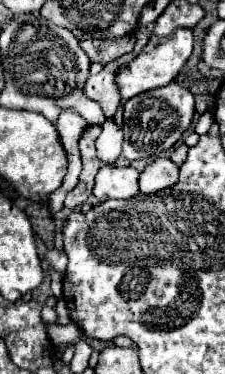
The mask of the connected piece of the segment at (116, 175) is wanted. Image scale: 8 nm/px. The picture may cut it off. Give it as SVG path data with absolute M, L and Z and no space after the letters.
M102 166L96 174L96 186L94 196L100 202L106 200L130 200L134 198L138 190L138 176L140 172L132 166Z

